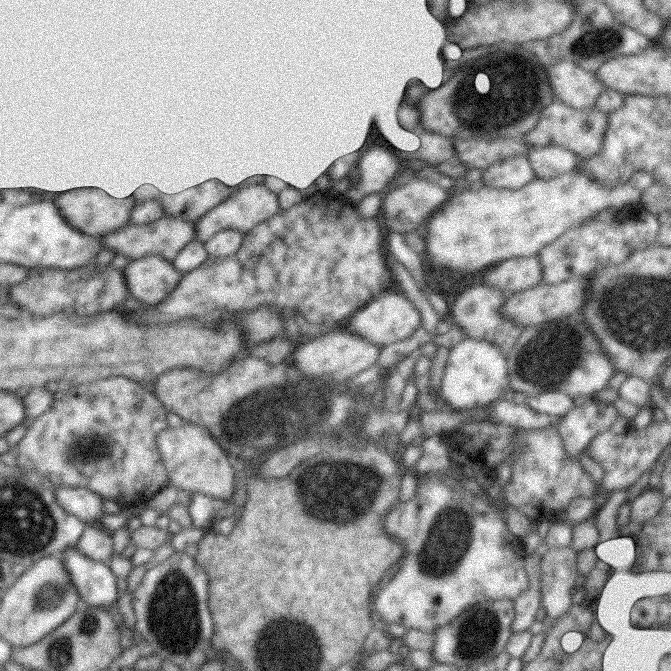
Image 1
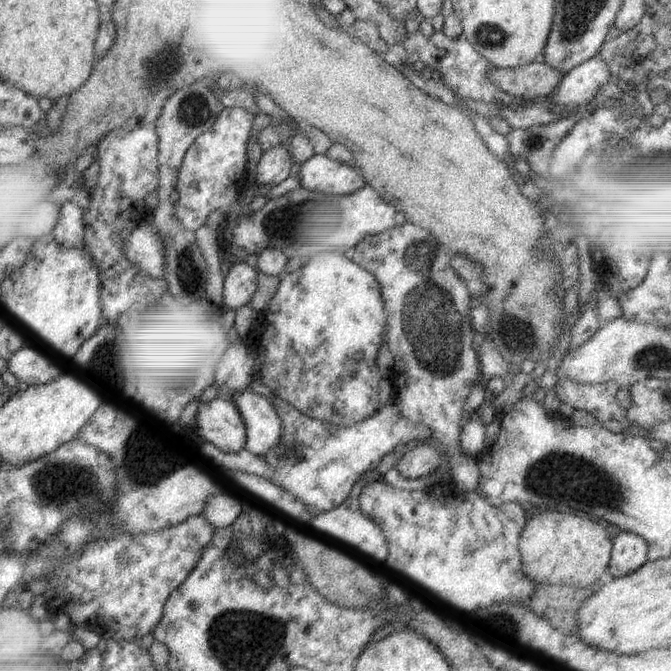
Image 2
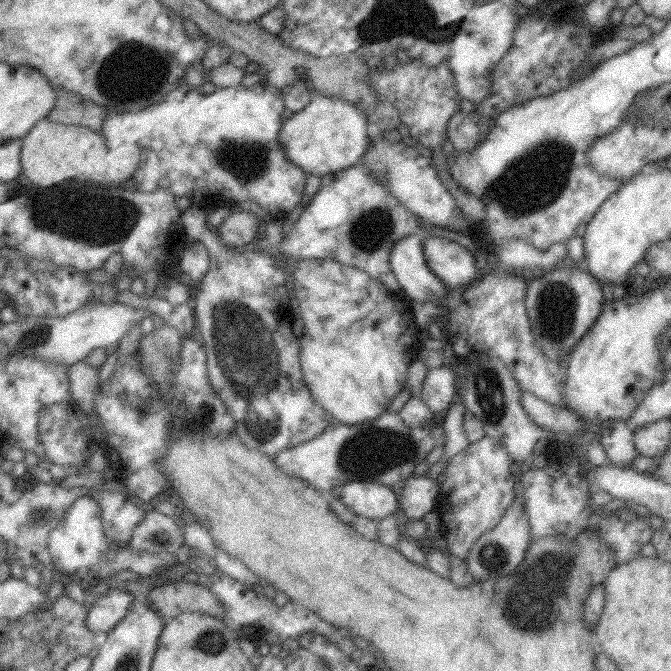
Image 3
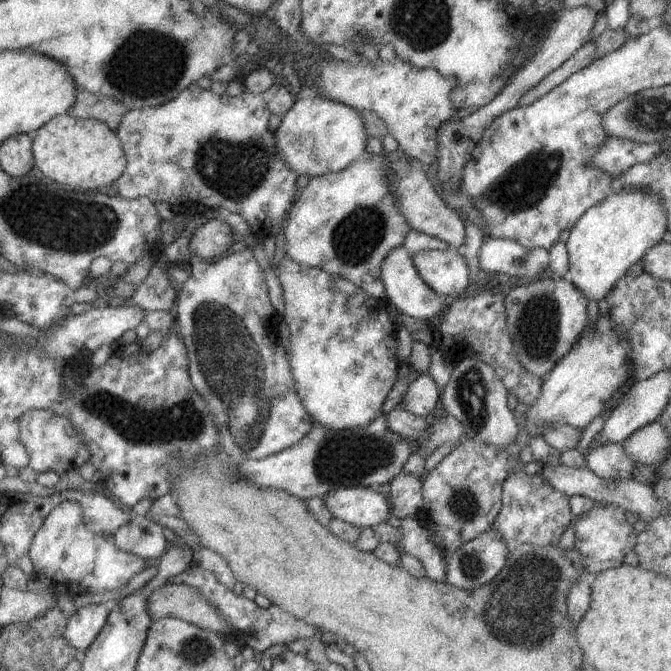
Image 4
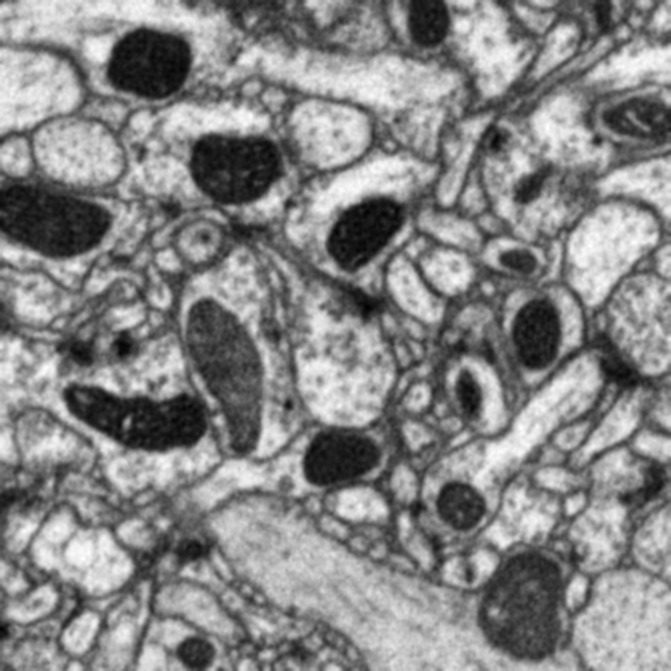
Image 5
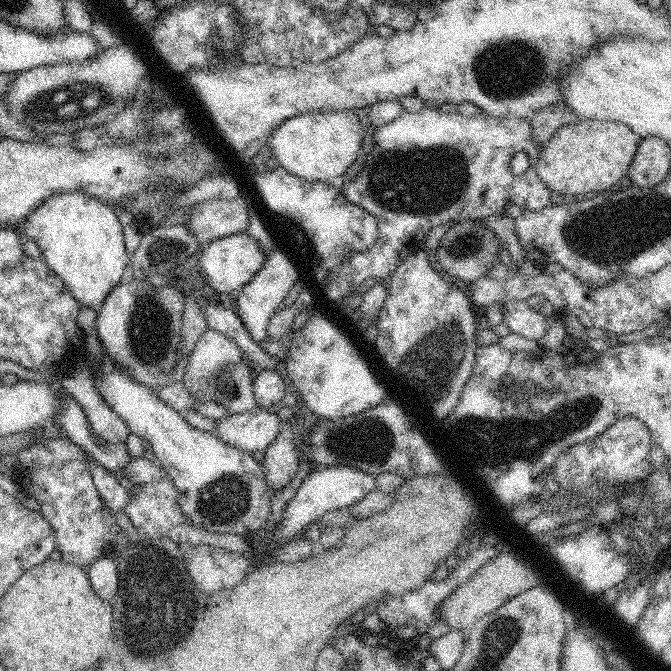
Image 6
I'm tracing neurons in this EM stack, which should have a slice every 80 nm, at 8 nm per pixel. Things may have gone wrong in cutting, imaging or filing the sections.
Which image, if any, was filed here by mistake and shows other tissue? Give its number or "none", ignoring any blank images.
1

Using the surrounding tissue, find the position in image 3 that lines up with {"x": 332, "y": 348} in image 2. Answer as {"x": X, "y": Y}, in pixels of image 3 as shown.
{"x": 345, "y": 330}

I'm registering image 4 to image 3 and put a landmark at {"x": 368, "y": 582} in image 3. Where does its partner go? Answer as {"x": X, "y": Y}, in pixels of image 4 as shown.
{"x": 354, "y": 588}

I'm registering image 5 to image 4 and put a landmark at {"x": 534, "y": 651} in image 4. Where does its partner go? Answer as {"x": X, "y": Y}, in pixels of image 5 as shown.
{"x": 534, "y": 651}

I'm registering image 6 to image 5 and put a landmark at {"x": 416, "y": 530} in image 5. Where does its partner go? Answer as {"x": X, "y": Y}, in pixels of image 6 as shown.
{"x": 264, "y": 522}

